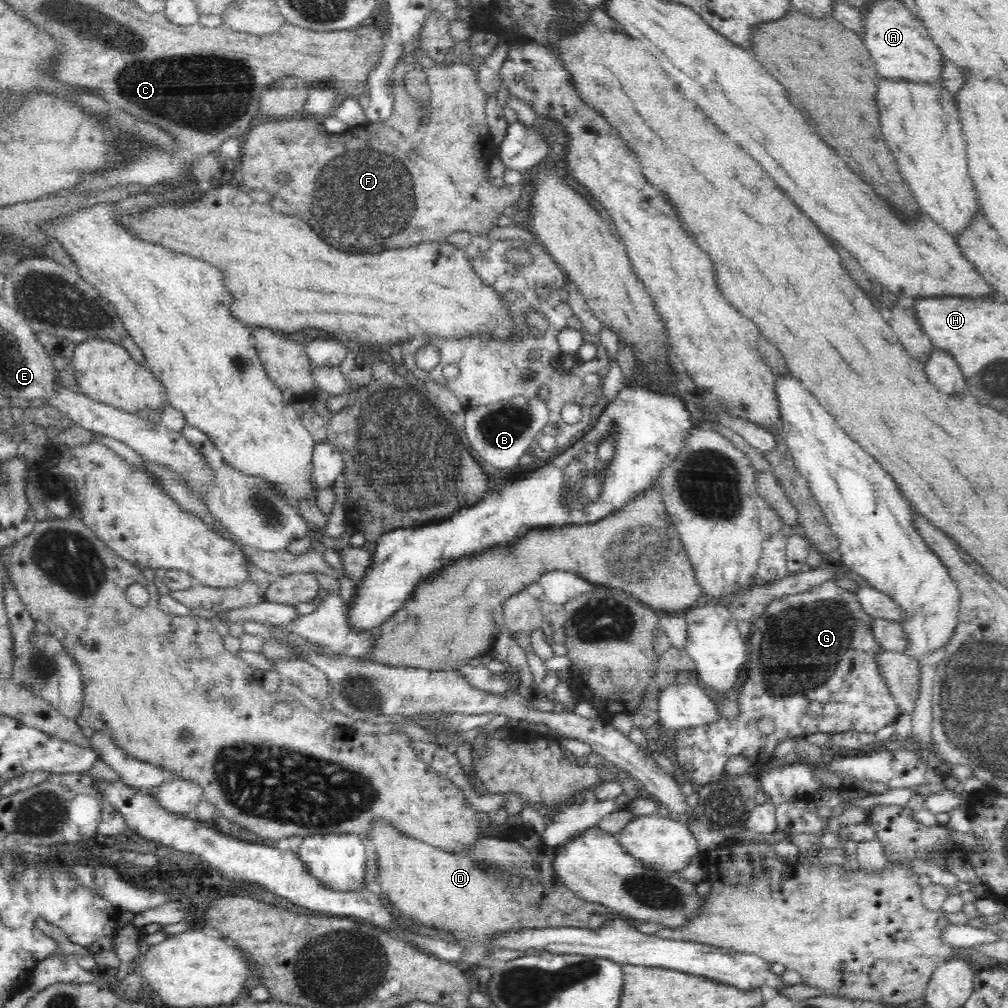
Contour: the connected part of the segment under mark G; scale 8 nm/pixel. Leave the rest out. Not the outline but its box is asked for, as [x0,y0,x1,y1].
[672,580,902,787]

